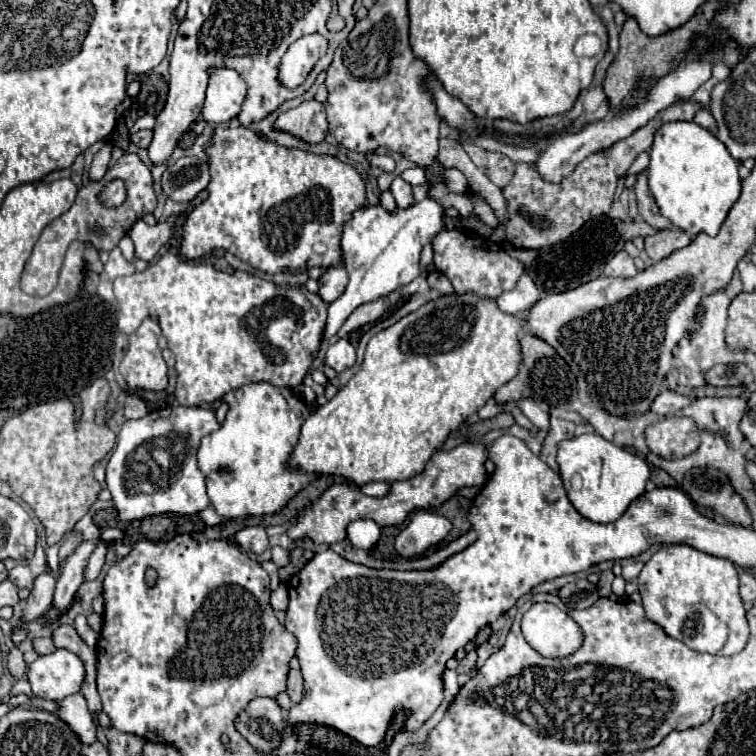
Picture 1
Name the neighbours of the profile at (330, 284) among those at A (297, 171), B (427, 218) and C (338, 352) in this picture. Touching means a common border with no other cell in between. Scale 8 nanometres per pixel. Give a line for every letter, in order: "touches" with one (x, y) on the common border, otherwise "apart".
A: touches (333, 266)
B: touches (345, 286)
C: apart

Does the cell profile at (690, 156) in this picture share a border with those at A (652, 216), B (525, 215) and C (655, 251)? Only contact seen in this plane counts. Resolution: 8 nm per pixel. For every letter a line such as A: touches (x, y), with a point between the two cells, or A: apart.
A: touches (656, 201)
B: touches (664, 123)
C: touches (684, 230)

